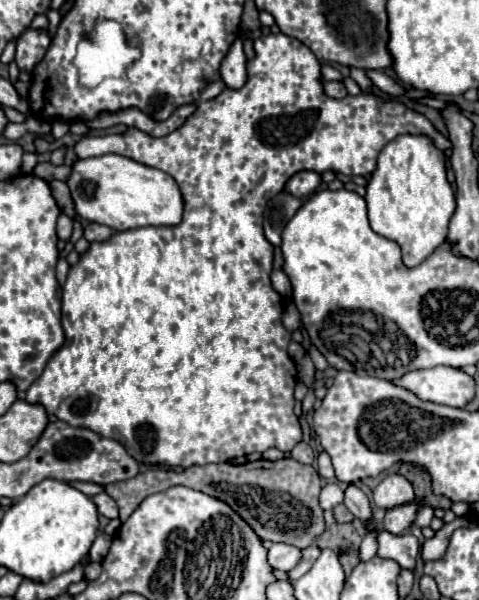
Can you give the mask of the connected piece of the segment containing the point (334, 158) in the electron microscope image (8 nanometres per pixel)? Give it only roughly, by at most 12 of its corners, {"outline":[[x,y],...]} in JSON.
{"outline":[[255,39],[169,135],[173,227],[91,243],[27,389],[139,463],[289,453],[295,363],[259,209],[367,177],[421,113],[327,97]]}

